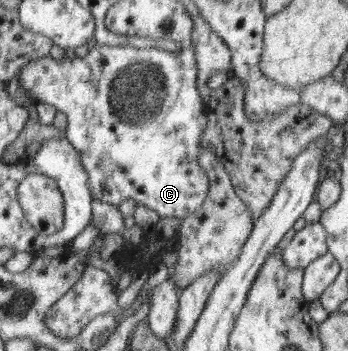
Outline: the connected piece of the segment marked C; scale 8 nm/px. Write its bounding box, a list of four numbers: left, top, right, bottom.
[17,45,209,219]

